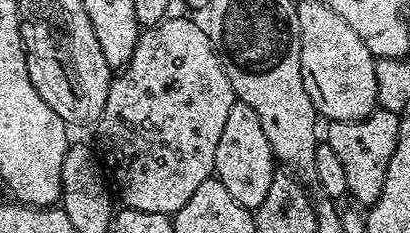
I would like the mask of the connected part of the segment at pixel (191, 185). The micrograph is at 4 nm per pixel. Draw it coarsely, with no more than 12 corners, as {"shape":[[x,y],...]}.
{"shape":[[140,33],[97,123],[129,210],[214,175],[236,100],[211,35]]}

